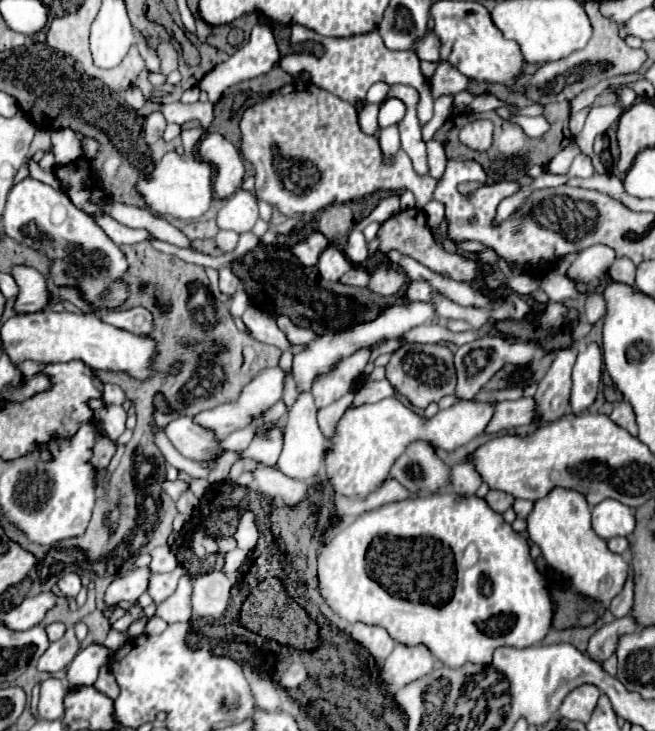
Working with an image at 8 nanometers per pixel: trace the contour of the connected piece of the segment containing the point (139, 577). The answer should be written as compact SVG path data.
M136 568L130 576L114 580L104 594L104 604L114 608L120 602L134 602L148 588L148 576L148 568Z

